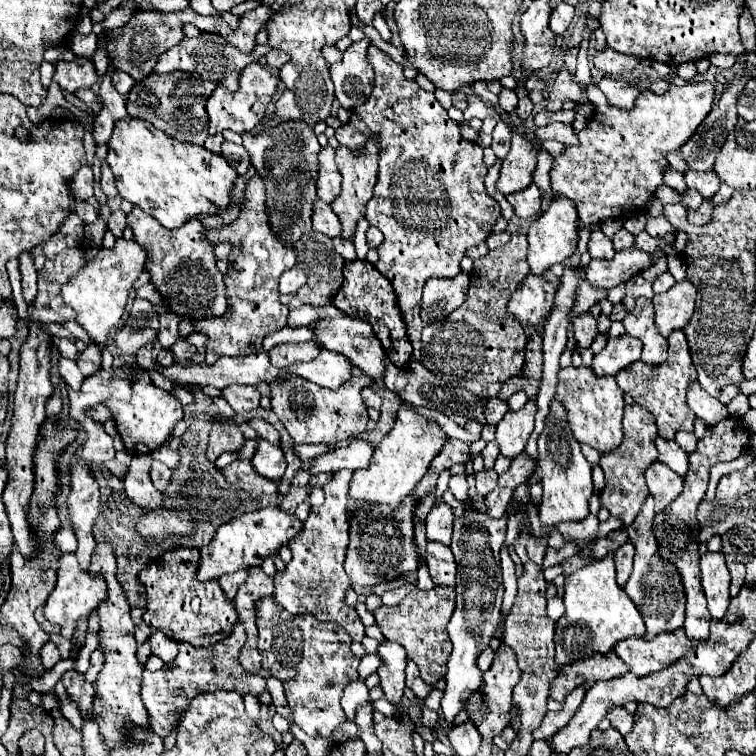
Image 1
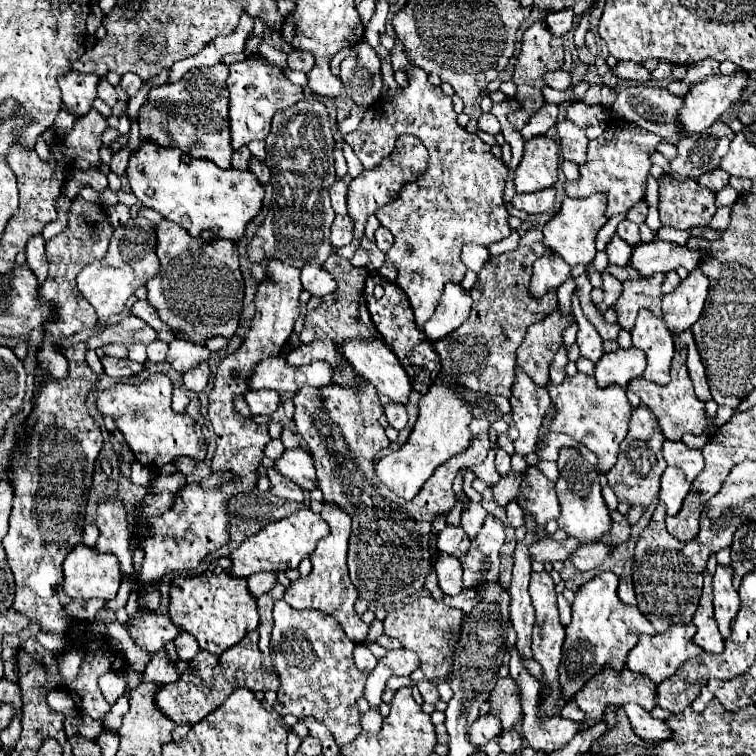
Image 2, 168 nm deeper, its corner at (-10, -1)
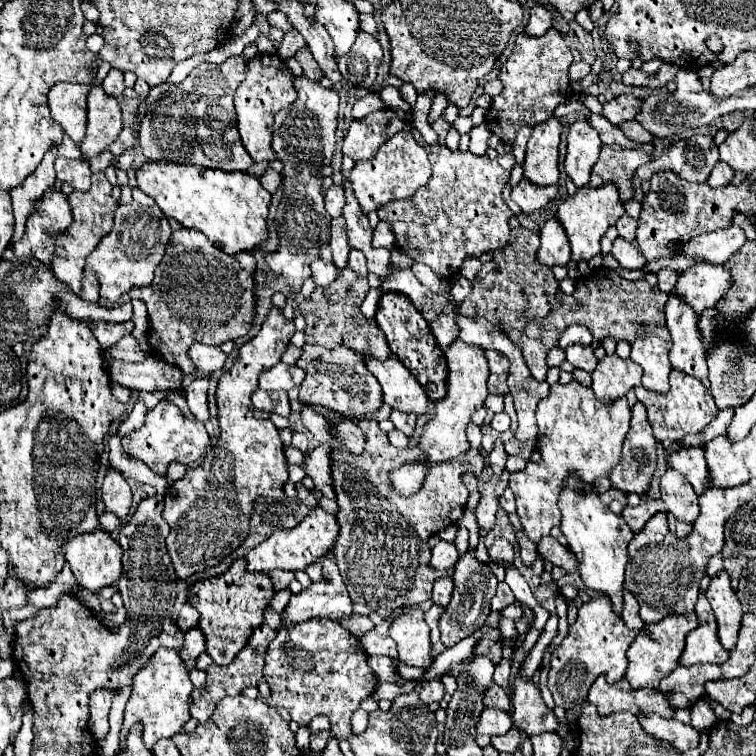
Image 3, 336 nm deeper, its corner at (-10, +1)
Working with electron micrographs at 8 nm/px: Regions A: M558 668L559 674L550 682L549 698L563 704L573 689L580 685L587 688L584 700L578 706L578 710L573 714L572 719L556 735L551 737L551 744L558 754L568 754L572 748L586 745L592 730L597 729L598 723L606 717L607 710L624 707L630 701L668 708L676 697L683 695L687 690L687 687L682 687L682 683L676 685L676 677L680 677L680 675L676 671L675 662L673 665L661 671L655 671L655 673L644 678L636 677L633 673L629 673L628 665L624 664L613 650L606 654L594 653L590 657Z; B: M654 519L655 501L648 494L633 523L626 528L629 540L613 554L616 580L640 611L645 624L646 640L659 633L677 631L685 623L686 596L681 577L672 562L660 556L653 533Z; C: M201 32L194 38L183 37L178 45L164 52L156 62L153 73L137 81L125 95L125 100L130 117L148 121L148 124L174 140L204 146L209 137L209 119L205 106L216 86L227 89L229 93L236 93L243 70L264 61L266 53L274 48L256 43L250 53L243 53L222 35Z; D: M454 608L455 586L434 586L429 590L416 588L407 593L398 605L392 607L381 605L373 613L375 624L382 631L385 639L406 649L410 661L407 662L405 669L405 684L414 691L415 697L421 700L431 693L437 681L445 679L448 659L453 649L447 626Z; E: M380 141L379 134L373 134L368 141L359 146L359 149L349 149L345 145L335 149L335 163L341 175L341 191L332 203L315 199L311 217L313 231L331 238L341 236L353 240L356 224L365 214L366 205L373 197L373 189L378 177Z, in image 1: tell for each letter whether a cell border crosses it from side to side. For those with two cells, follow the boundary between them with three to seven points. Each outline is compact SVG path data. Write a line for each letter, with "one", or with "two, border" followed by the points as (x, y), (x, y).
A: two, border (628, 672), (610, 679), (596, 680), (587, 688)
B: two, border (629, 539), (633, 545), (634, 553), (631, 573), (623, 587)
C: two, border (153, 72), (170, 72), (172, 70), (193, 72), (204, 79), (212, 80), (217, 85)
D: two, border (410, 661), (418, 667), (419, 675), (432, 686)
E: two, border (329, 203), (329, 206), (338, 217), (341, 235)

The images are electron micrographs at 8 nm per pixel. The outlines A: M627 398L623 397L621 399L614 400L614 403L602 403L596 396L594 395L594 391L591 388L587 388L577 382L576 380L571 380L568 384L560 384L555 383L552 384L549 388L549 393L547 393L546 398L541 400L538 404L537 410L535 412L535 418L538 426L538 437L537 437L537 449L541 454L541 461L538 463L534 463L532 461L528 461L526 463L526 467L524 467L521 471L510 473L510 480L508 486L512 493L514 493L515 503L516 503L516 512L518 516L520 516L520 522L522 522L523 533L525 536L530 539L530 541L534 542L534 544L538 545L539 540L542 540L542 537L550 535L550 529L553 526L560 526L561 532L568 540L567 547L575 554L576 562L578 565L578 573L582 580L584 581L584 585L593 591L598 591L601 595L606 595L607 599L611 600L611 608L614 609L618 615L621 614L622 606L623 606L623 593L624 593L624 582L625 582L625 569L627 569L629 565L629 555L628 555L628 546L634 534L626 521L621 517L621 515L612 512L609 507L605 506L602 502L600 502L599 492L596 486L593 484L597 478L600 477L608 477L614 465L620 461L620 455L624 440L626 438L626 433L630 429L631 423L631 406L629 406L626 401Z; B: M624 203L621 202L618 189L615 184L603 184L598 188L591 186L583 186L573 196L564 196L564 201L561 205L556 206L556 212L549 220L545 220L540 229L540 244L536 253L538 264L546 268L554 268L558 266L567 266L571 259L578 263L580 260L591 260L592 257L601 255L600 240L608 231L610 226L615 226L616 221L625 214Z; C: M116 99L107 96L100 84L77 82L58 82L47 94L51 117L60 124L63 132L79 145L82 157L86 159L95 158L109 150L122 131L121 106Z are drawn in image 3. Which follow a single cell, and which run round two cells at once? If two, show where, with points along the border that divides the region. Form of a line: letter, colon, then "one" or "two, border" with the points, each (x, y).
A: two, border (592, 483), (584, 482), (574, 472), (564, 479), (557, 500), (561, 513), (559, 525)
B: two, border (554, 215), (561, 225), (569, 244), (571, 258)
C: two, border (92, 85), (87, 94), (86, 125), (80, 144)

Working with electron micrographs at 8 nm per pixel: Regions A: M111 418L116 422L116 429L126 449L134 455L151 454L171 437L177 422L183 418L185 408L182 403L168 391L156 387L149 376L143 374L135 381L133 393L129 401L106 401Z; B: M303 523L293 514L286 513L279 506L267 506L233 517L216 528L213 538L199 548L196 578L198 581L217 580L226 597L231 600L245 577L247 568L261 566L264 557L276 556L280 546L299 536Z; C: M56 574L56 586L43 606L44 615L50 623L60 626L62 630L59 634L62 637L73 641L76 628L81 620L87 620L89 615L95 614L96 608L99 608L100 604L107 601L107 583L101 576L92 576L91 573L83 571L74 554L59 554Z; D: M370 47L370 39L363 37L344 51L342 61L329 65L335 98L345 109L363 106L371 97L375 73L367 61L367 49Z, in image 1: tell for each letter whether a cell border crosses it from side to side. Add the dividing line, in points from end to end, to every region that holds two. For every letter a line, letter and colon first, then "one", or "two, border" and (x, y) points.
A: one
B: two, border (246, 569), (239, 568), (234, 572), (224, 573), (217, 580)
C: one
D: one

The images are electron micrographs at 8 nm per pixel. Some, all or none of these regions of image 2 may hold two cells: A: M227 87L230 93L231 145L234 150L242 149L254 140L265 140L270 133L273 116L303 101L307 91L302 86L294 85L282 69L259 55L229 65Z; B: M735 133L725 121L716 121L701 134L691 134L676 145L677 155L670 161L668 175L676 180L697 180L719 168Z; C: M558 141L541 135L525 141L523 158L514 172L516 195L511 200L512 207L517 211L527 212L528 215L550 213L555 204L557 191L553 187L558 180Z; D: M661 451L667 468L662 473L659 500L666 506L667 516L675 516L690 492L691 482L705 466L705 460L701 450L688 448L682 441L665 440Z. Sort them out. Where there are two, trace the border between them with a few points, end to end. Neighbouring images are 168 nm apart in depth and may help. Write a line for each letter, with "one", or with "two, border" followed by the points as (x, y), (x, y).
A: one
B: one
C: two, border (552, 187), (545, 187), (538, 191), (517, 193)
D: two, border (667, 466), (677, 467), (690, 483)

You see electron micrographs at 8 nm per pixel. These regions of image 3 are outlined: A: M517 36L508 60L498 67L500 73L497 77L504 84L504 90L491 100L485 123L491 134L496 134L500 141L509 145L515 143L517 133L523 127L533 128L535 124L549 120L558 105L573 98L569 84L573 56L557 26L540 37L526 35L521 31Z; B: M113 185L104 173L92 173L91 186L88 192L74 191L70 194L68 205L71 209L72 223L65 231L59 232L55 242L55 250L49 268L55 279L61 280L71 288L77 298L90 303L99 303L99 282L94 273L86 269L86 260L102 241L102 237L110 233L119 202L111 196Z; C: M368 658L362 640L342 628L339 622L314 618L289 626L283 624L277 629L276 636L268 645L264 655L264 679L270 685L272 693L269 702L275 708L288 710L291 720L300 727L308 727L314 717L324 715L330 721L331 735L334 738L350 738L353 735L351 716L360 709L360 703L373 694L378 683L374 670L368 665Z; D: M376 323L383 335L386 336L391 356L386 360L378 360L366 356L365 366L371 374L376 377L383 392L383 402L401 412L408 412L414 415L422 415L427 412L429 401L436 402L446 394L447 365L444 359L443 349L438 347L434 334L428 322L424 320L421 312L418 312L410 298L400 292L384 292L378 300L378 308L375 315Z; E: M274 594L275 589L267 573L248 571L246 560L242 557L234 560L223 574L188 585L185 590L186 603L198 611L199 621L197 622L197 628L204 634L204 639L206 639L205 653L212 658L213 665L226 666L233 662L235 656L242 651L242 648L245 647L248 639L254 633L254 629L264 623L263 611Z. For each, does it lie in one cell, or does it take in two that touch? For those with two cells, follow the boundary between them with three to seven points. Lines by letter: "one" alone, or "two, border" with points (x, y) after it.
A: one
B: one
C: one
D: two, border (391, 354), (393, 353), (411, 373), (429, 400)
E: one

